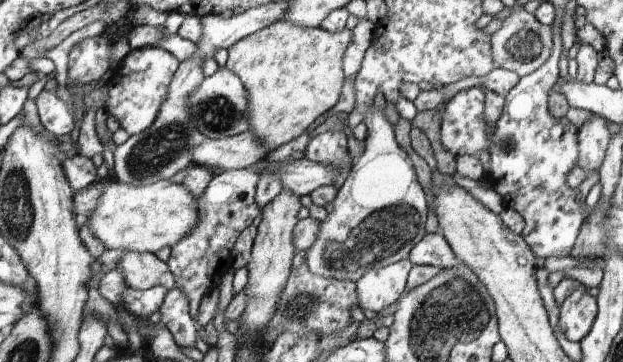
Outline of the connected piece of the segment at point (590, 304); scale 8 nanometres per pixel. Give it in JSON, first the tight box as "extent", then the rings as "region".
{"extent":[558,286,597,342],"region":[[[577,286],[560,307],[558,331],[571,342],[581,342],[589,334],[597,316],[596,298],[587,294],[583,286]]]}

